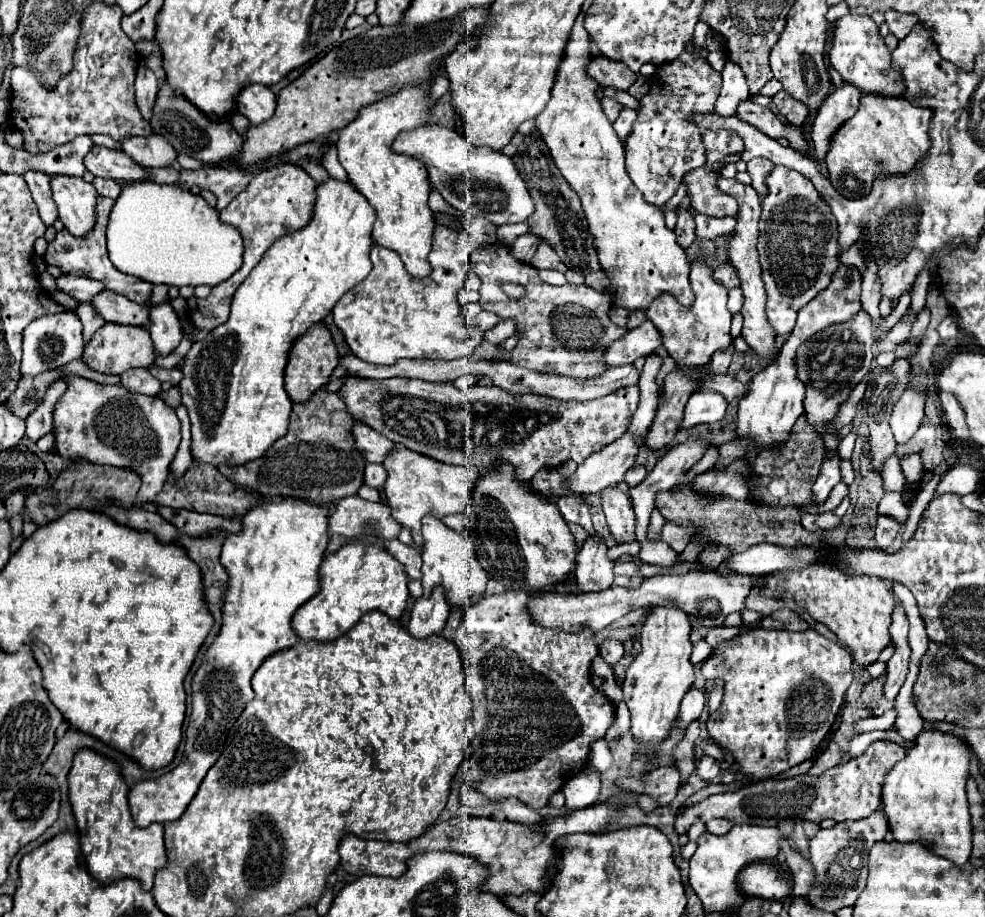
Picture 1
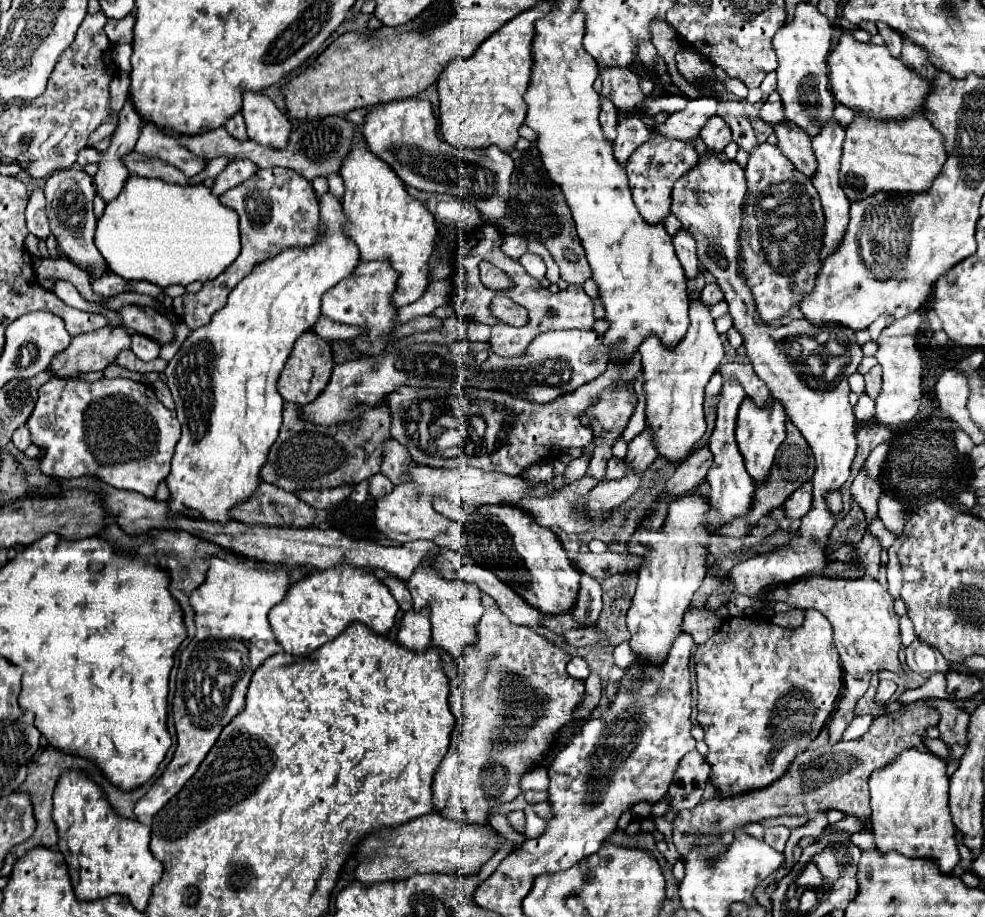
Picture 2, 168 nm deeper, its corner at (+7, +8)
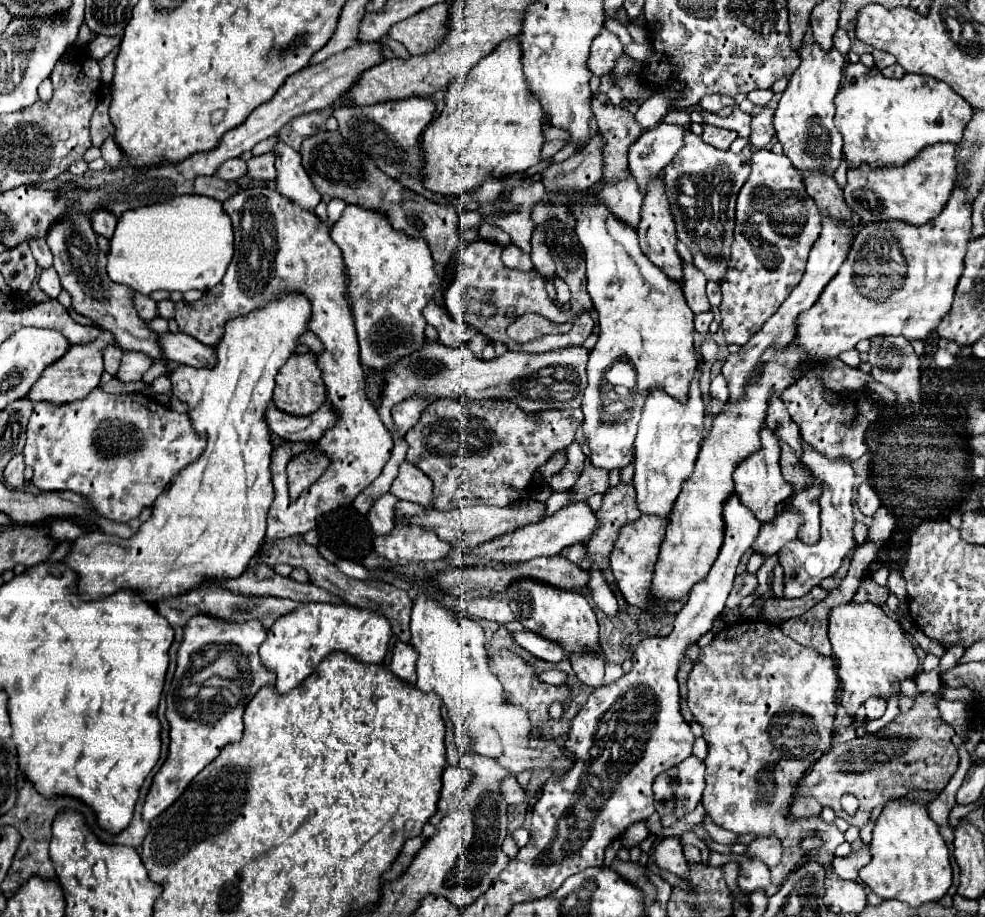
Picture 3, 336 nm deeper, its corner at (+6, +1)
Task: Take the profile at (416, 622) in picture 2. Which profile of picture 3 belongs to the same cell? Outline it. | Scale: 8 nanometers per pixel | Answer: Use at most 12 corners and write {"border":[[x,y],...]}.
{"border":[[396,643],[390,671],[414,685],[416,653],[412,645]]}

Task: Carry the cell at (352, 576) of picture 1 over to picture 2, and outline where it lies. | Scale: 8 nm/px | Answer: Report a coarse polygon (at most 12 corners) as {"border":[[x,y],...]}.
{"border":[[313,570],[269,612],[305,656],[355,620],[379,634],[397,600],[371,570]]}

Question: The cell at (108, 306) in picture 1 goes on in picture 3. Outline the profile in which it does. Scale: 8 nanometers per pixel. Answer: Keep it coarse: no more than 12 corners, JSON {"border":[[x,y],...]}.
{"border":[[186,333],[160,335],[166,359],[214,367],[214,349]]}

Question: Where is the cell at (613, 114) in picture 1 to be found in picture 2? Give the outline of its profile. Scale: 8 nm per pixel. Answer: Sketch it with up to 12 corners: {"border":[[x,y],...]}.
{"border":[[601,96],[601,122],[605,136],[613,140],[617,114],[615,104]]}

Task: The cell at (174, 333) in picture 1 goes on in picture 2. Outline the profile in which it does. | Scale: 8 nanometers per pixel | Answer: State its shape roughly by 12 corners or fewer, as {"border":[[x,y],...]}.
{"border":[[133,334],[131,350],[141,360],[155,360],[161,344]]}

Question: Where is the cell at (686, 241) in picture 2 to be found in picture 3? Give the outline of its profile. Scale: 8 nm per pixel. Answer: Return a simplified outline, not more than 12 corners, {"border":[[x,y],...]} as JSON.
{"border":[[684,263],[684,297],[694,313],[710,311],[706,277]]}

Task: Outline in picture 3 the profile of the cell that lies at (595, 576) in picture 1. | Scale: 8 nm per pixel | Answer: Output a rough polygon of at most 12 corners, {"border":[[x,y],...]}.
{"border":[[570,653],[580,683],[604,685],[600,655]]}

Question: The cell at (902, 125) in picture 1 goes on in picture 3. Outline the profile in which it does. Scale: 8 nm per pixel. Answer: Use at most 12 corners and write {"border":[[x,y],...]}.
{"border":[[956,147],[848,171],[864,223],[926,225],[956,187]]}

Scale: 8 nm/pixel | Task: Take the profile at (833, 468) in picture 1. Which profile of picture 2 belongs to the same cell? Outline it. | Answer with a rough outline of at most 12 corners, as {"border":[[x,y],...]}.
{"border":[[813,482],[785,502],[789,518],[801,518],[813,504]]}

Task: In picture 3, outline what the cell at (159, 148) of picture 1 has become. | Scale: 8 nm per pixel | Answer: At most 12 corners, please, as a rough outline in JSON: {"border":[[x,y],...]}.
{"border":[[230,159],[218,169],[218,177],[232,181],[248,173],[246,161]]}

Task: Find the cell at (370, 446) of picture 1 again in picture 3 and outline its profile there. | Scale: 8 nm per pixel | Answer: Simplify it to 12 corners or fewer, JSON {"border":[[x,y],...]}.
{"border":[[408,461],[390,493],[432,509],[432,479]]}

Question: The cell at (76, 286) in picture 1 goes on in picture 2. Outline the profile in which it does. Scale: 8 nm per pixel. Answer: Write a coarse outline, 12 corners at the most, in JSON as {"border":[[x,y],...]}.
{"border":[[113,272],[93,278],[91,288],[97,296],[125,292],[127,282]]}

